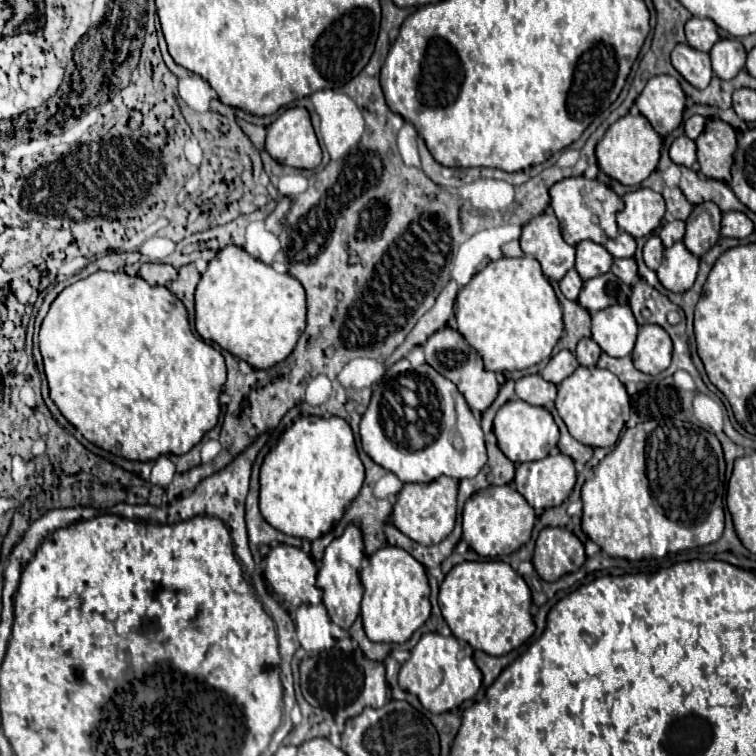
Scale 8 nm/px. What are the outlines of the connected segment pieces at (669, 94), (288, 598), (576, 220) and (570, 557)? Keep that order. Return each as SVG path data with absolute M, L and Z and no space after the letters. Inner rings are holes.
M656 75L646 83L644 91L636 99L636 105L654 131L666 137L682 123L686 95L674 77Z
M280 545L280 547L274 547L266 557L264 579L272 587L272 593L276 595L276 599L282 603L290 603L296 607L302 603L320 603L322 591L316 587L316 575L318 575L318 567L314 565L312 557L298 547Z
M584 175L580 177L566 177L550 187L550 207L554 209L562 237L570 245L578 245L584 239L590 239L594 243L606 243L608 239L614 239L618 235L618 225L616 225L616 215L624 209L624 201L608 187L602 185L596 179L586 179ZM592 217L598 217L598 223L592 221Z
M546 527L536 539L532 563L544 581L558 581L566 573L574 573L586 561L580 539L562 527Z

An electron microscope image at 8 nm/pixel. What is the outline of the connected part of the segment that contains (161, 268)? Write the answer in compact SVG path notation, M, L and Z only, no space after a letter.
M142 263L138 275L150 285L170 285L178 277L178 269L166 263Z

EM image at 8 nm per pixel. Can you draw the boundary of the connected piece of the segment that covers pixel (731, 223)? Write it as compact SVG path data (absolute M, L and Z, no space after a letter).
M728 211L722 215L722 235L724 237L748 237L754 231L754 223L740 211Z

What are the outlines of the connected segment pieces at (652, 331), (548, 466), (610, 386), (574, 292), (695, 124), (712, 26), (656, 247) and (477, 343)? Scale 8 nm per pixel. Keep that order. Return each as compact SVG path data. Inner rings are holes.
M646 325L638 331L638 341L632 351L632 361L638 371L658 375L668 369L672 357L670 335L658 325Z
M554 451L540 461L520 463L516 467L514 477L518 493L524 495L524 499L536 511L544 511L566 501L570 491L574 489L574 483L576 483L574 461L560 451Z
M580 365L558 387L556 409L574 439L590 447L612 447L616 445L620 431L628 421L630 397L626 393L626 387L620 383L620 379L608 369Z
M570 269L566 275L564 275L564 279L560 281L560 291L564 293L564 297L566 299L578 299L578 293L580 293L580 289L582 289L582 279L580 279L580 275L578 275L578 271L576 269Z
M692 115L692 117L684 123L684 127L686 127L686 135L688 135L690 139L696 139L696 137L702 133L704 123L706 123L706 117L702 117L702 115Z
M692 17L686 23L686 41L698 51L710 51L712 45L720 39L718 27L712 19L698 19Z
M652 235L648 237L646 245L644 245L644 261L650 269L658 269L660 267L660 261L662 261L662 253L664 253L664 245L660 241L658 235Z
M502 257L498 261L488 263L480 273L476 273L470 279L466 287L458 291L456 303L458 303L456 311L458 331L482 355L484 367L488 371L516 371L532 367L542 359L548 359L564 331L562 307L558 303L558 297L550 281L544 277L540 263L534 257L520 257L520 259Z

